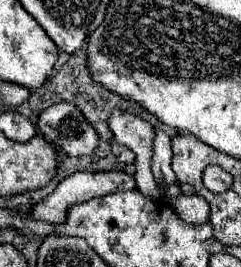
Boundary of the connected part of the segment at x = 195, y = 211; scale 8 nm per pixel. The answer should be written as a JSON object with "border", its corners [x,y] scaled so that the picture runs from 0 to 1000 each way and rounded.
{"border":[[[743,727],[734,742],[701,742],[701,764],[759,831],[851,839],[867,824],[867,764],[817,727]]]}

